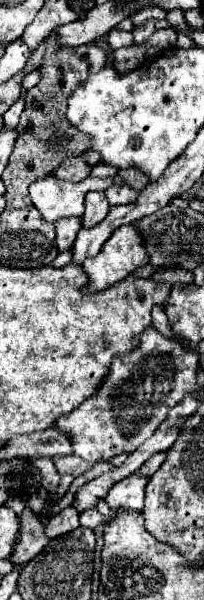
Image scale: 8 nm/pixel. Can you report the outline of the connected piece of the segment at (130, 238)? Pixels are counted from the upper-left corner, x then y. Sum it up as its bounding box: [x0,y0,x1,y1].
[82,225,148,291]

